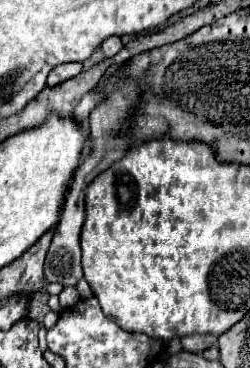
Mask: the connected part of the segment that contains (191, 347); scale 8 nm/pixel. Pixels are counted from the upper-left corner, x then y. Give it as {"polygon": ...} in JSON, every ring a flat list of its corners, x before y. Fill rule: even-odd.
{"polygon":[[190,334,182,338,182,348,186,352,204,352,206,348,216,344,216,336,214,334]]}

